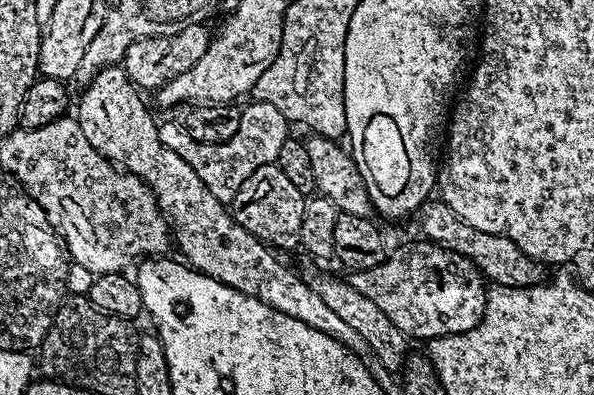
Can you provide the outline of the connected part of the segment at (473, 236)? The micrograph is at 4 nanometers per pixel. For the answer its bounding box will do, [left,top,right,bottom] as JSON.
[417,199,545,288]

